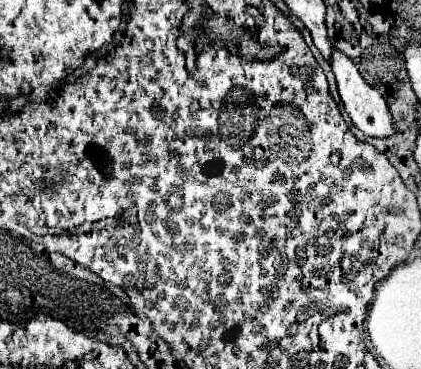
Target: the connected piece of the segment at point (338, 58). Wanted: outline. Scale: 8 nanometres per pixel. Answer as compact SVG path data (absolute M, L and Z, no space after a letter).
M333 51L331 57L331 69L335 73L335 81L337 81L337 89L339 89L339 97L345 105L345 111L349 113L353 125L363 131L367 137L377 137L377 139L387 139L395 135L395 123L391 117L391 111L387 107L387 101L383 99L383 95L379 95L377 89L373 89L369 83L363 81L363 77L359 75L355 63L345 57L341 51Z

